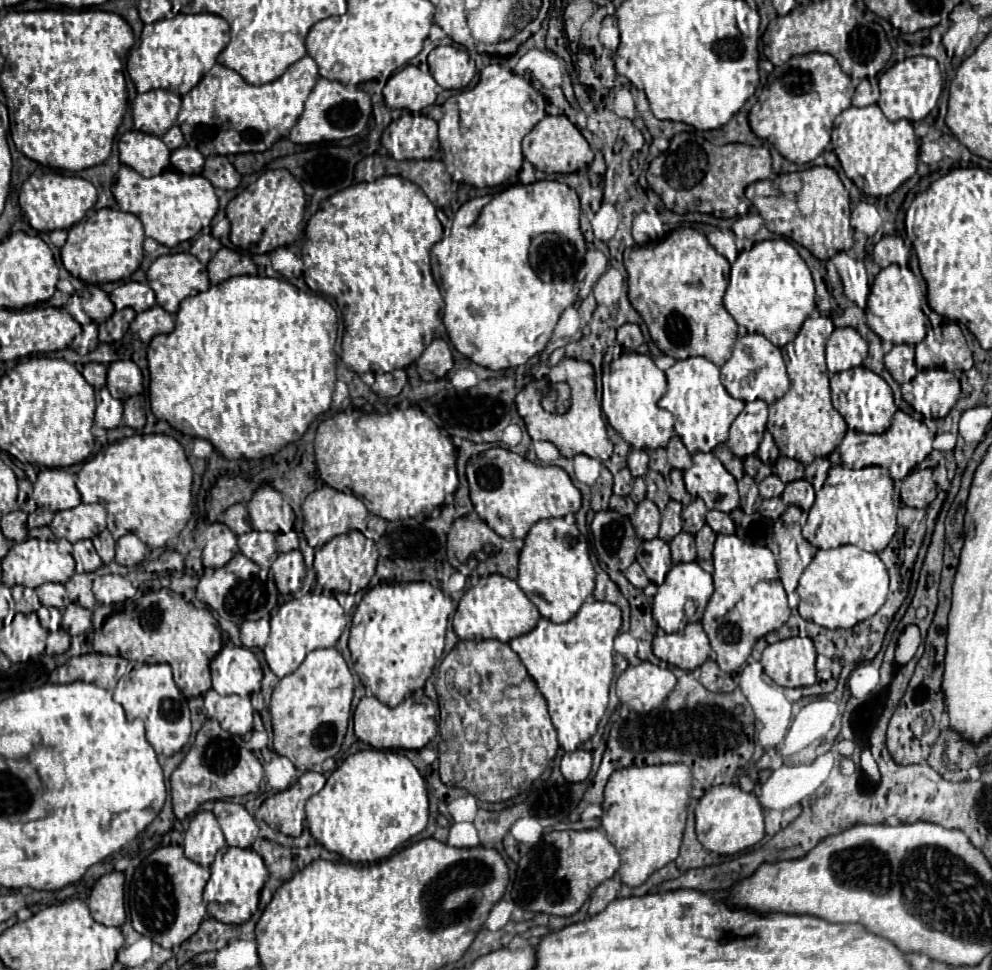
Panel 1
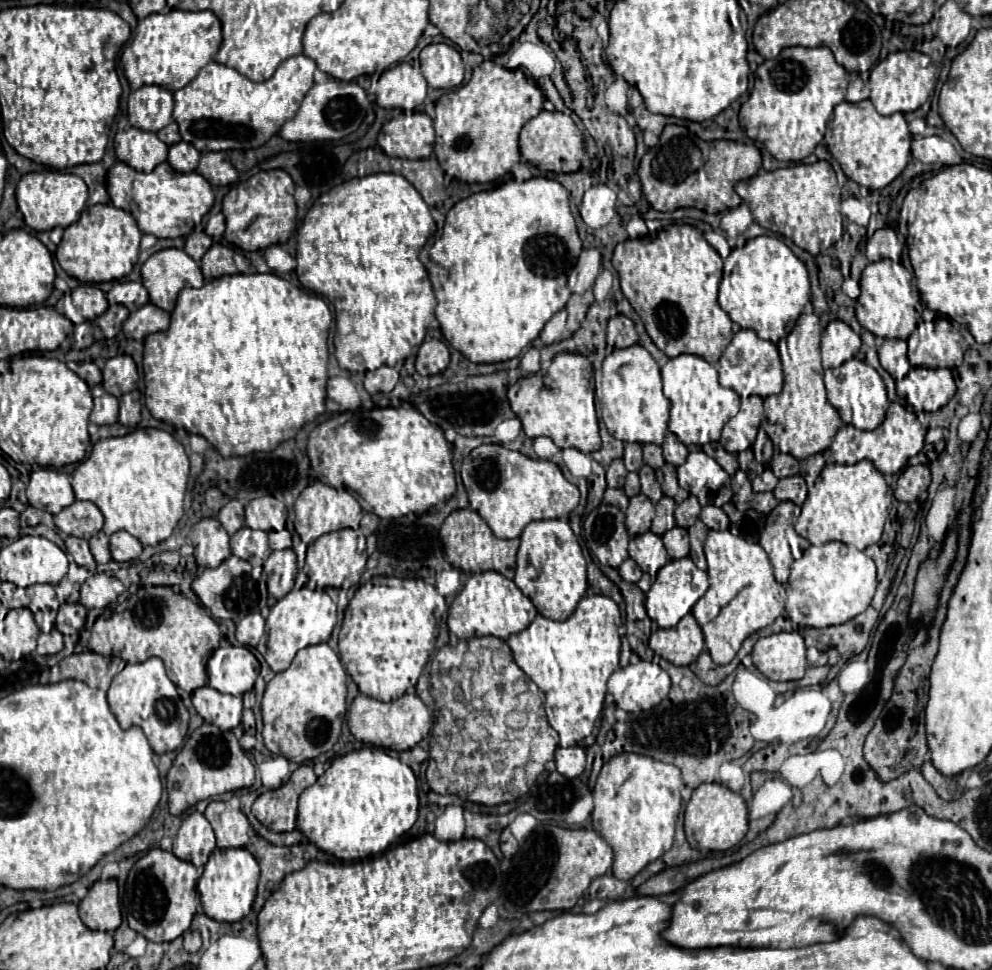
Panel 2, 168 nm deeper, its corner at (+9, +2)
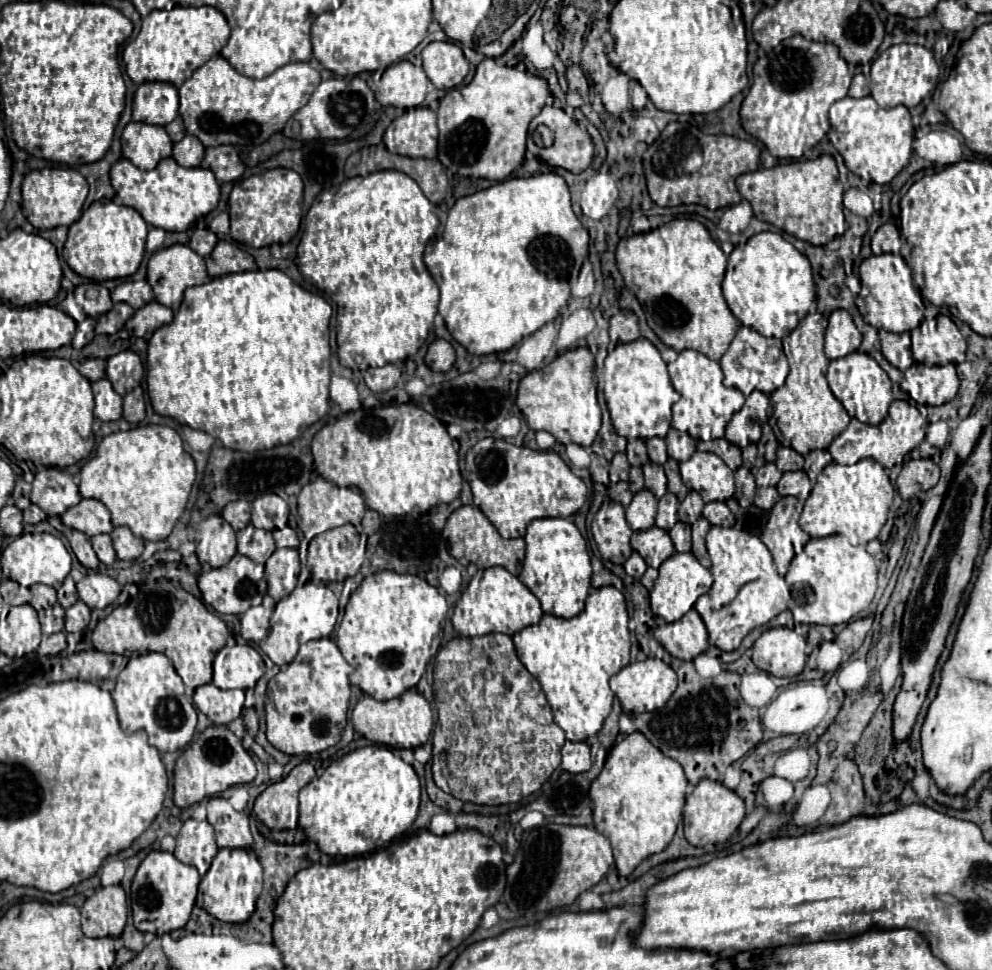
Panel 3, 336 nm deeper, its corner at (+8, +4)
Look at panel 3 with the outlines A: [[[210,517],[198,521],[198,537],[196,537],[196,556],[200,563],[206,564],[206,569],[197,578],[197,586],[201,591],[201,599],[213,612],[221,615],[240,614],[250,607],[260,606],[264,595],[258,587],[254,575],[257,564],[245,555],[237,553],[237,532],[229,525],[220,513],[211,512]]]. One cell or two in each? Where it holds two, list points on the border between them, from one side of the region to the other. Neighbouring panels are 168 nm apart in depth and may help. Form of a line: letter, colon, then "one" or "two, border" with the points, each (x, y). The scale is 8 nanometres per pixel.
A: two, border (236, 552), (221, 566), (208, 568)

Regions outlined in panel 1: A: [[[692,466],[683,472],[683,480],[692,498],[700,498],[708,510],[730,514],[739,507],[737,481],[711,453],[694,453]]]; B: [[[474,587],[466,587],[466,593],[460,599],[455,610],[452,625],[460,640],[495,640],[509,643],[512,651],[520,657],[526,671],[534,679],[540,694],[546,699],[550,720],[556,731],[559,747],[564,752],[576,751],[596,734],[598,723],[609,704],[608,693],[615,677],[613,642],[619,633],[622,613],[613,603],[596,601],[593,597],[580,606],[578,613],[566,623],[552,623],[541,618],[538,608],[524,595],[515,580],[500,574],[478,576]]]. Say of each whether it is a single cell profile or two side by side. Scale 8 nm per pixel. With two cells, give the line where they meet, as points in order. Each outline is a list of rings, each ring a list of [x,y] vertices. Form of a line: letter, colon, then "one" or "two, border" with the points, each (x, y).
A: one
B: two, border (541, 618), (530, 630), (515, 636), (508, 642)

